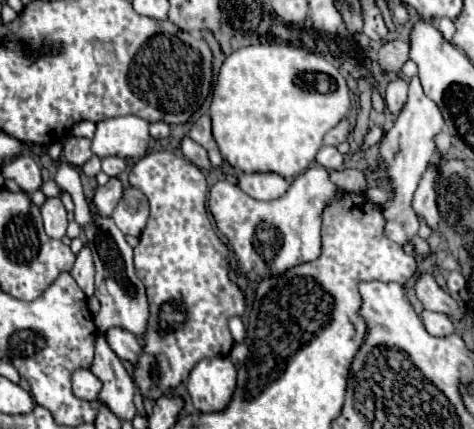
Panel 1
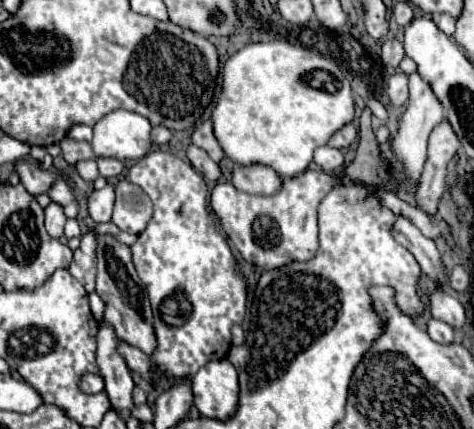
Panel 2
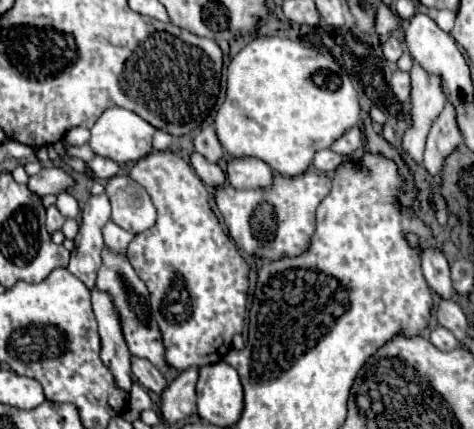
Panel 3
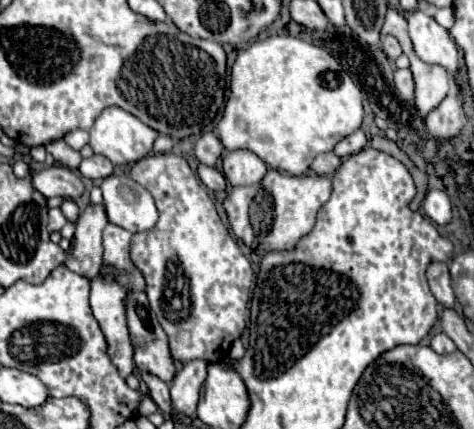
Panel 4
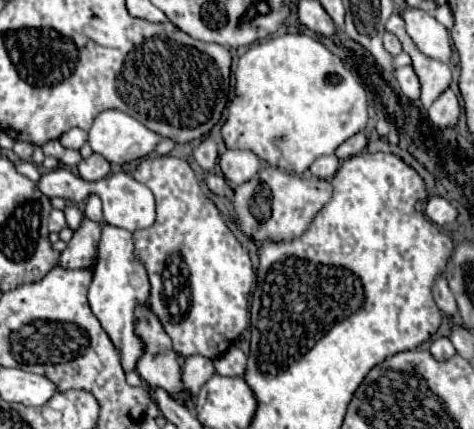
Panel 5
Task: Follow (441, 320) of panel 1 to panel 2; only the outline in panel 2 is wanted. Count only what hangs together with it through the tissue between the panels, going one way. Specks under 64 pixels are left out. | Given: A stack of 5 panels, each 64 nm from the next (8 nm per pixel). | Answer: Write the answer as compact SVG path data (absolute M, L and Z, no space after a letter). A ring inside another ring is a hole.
M434 318L428 322L428 334L430 334L430 338L432 338L434 342L438 342L438 344L452 344L454 338L456 338L452 326L448 326L446 322L434 320Z

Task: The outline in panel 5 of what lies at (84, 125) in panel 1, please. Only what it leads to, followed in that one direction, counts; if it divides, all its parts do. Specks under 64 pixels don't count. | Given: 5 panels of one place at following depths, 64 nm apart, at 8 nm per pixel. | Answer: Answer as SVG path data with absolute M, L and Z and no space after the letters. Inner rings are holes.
M72 128L68 132L64 132L64 136L60 136L60 144L64 144L64 148L72 148L72 150L80 150L82 144L86 142L88 134L80 128Z

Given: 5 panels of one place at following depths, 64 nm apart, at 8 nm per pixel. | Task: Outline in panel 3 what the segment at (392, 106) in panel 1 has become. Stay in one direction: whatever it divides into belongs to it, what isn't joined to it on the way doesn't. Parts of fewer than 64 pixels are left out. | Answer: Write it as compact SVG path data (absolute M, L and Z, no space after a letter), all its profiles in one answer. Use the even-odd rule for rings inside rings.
M396 70L392 76L392 92L400 102L406 102L410 98L410 74Z

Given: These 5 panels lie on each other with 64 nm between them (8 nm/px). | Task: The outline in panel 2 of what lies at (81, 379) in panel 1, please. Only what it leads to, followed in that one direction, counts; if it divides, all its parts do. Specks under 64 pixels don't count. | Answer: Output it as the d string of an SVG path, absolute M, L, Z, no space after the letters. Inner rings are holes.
M86 374L86 376L82 378L80 388L82 388L84 392L92 394L92 392L96 392L96 390L102 390L102 388L104 388L104 382L102 382L98 376L94 376L94 374Z

